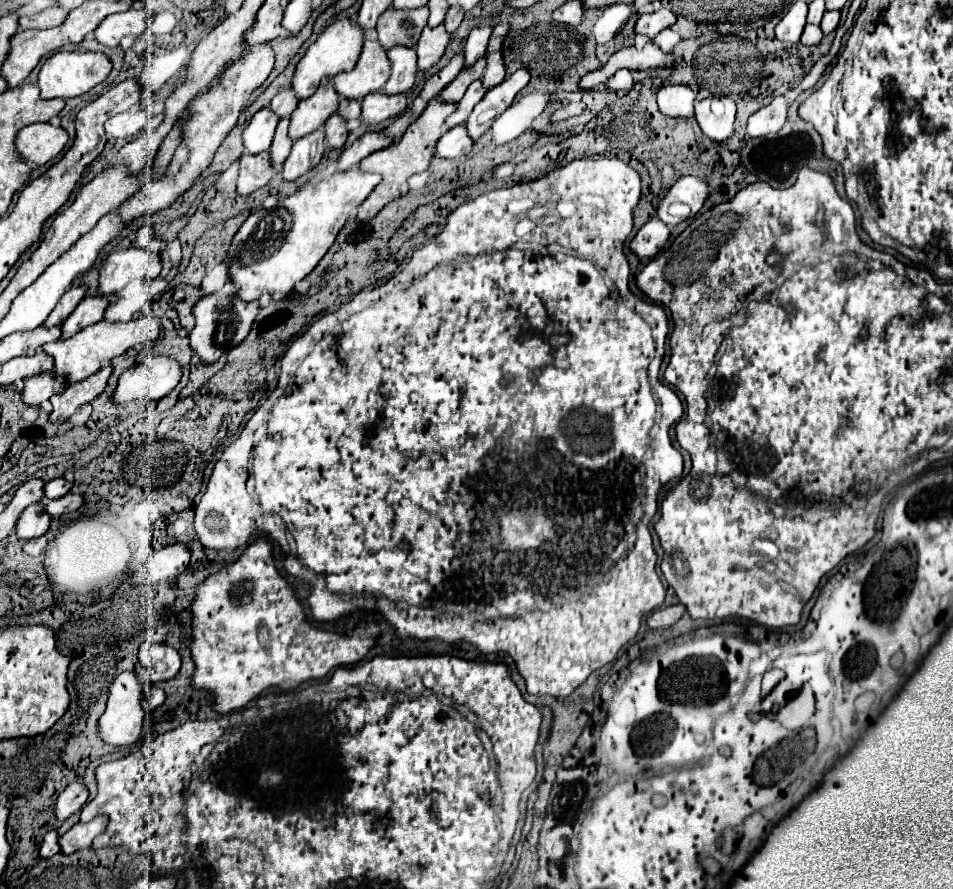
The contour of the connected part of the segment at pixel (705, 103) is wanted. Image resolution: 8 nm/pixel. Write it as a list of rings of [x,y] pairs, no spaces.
[[[714,96],[694,104],[694,118],[702,132],[716,142],[724,142],[734,132],[734,116],[736,104],[728,96]]]

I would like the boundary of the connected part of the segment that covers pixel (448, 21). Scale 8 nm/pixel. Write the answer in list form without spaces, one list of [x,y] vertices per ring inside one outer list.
[[[450,8],[446,18],[444,18],[444,26],[448,32],[454,32],[462,20],[464,20],[464,10],[462,8]]]

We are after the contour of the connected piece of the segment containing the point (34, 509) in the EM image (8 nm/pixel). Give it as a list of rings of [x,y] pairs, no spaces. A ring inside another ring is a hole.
[[[34,502],[20,514],[18,524],[16,524],[16,534],[22,540],[32,540],[32,538],[40,538],[42,534],[46,534],[48,528],[50,528],[50,516],[44,504]]]

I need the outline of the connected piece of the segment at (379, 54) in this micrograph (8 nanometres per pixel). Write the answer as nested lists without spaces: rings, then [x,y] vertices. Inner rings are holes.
[[[366,40],[354,70],[334,76],[334,88],[340,96],[362,100],[366,94],[384,88],[390,76],[390,60],[376,40]]]

